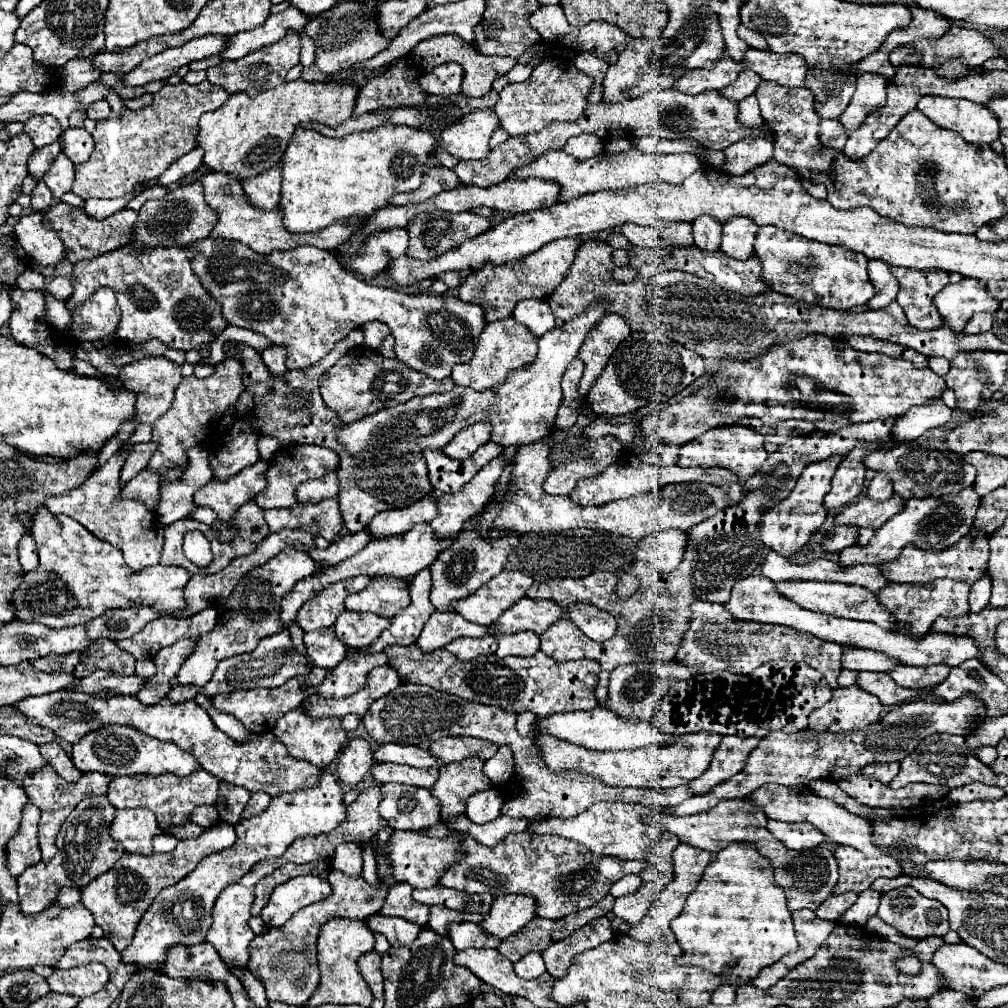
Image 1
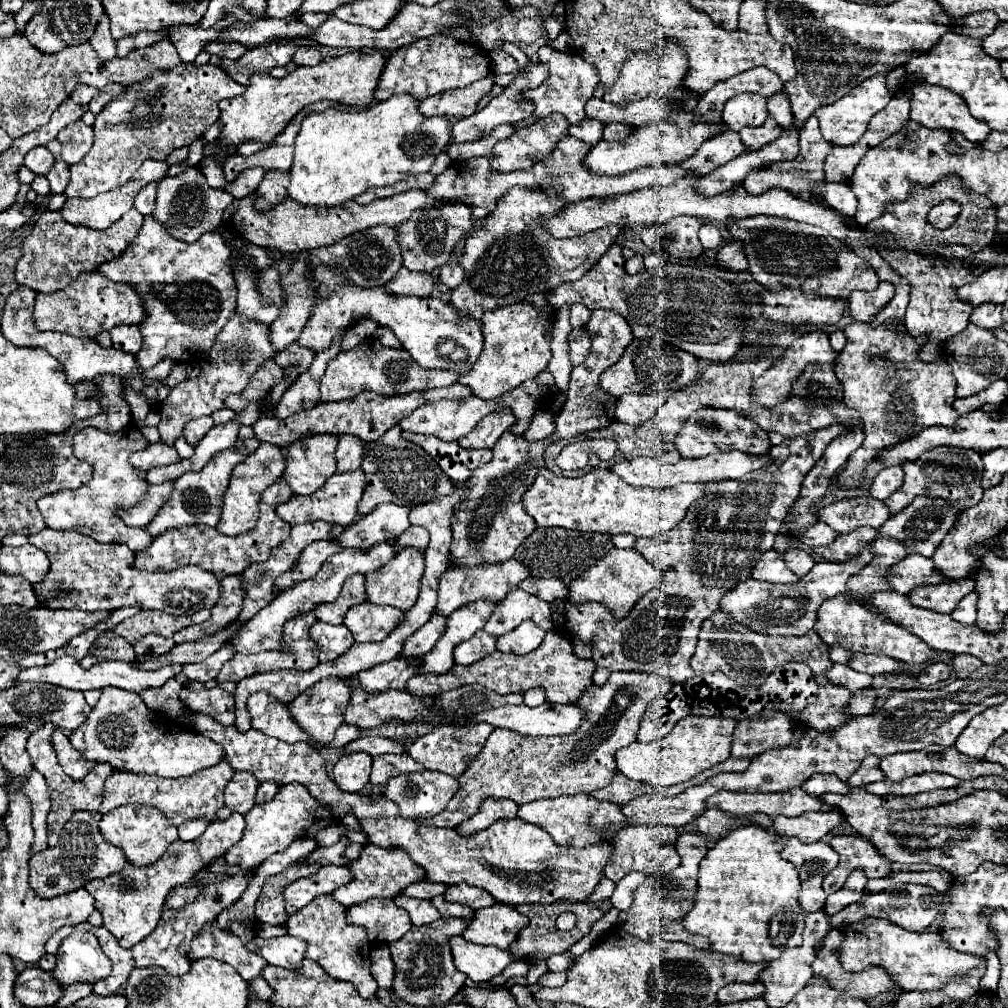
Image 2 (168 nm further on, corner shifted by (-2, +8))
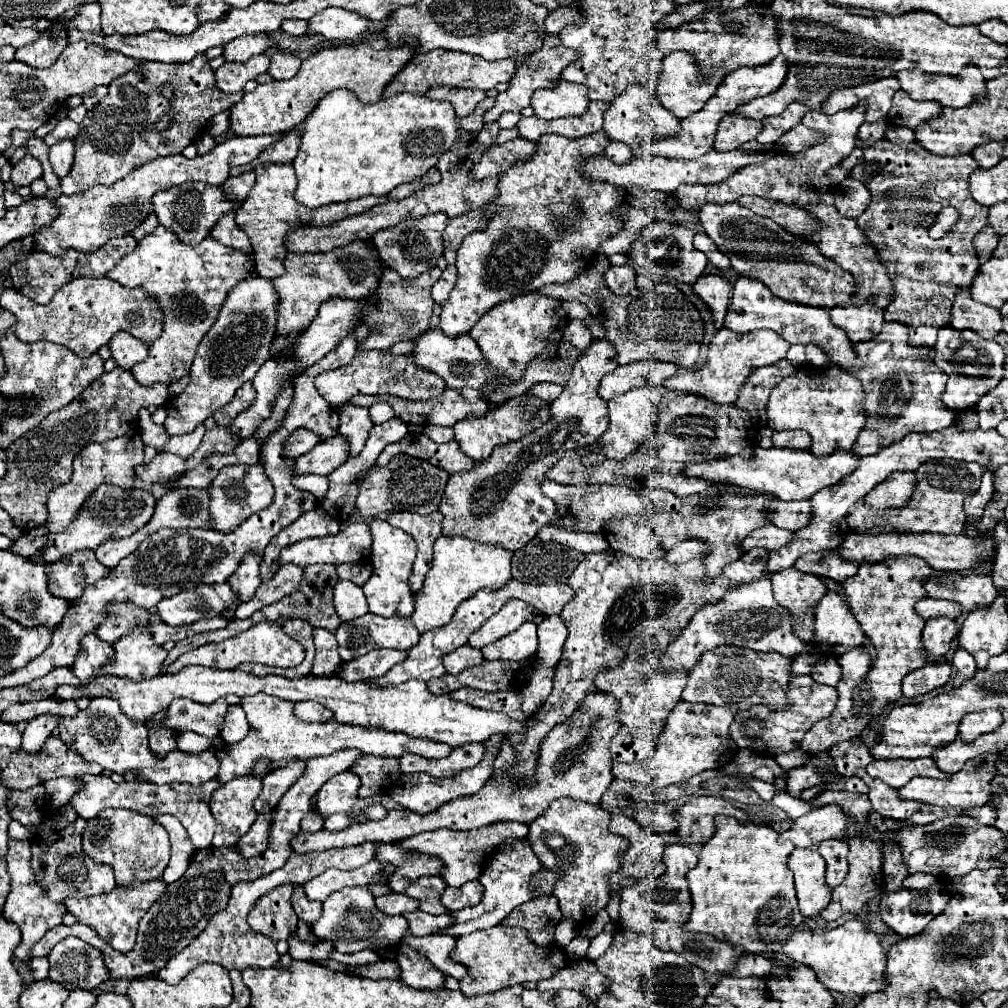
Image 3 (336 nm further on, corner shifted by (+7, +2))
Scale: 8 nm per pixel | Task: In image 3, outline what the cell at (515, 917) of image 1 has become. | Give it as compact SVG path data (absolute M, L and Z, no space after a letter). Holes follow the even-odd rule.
M491 927L483 931L475 931L469 935L457 937L457 947L449 955L455 963L461 963L467 967L465 979L459 981L459 989L469 995L485 995L495 993L505 987L525 983L525 981L541 981L553 977L559 969L567 965L567 955L561 947L555 943L551 945L533 945L533 941L527 937L527 931L521 927Z

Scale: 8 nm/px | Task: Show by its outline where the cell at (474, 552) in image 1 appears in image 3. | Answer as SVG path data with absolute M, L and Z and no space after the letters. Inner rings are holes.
M607 339L593 341L585 355L573 365L569 383L563 393L551 403L547 425L525 435L521 441L495 447L491 457L467 473L453 473L439 511L443 513L443 535L463 535L481 543L499 543L509 551L525 547L537 531L551 523L557 505L541 495L541 483L547 471L571 449L595 443L609 425L607 401L597 395L597 385L603 375L617 369L617 351Z

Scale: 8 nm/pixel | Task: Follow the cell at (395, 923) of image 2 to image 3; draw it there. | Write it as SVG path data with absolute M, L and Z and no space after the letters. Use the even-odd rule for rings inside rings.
M351 887L329 895L327 901L323 901L321 919L313 923L313 933L317 939L329 939L339 953L357 953L363 949L379 951L385 947L395 947L401 941L405 929L407 921L401 915L391 917L375 907L375 899L367 887Z

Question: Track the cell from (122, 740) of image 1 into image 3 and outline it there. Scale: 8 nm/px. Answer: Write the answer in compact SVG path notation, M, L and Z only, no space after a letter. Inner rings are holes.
M91 699L89 707L85 711L79 711L73 719L59 719L59 737L69 745L73 751L77 751L83 759L99 763L107 771L113 773L125 773L127 769L137 769L139 779L145 779L149 783L191 783L201 785L217 775L219 761L215 759L213 751L203 751L199 755L187 755L181 751L171 751L163 761L155 759L149 751L149 739L147 739L147 727L143 723L129 721L123 711L117 707L117 701L113 699Z

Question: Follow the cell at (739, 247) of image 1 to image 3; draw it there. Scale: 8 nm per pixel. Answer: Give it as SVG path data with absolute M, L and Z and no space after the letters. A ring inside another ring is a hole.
M705 275L693 285L693 293L713 313L715 329L723 327L725 311L729 305L729 291L731 291L731 283L721 275Z

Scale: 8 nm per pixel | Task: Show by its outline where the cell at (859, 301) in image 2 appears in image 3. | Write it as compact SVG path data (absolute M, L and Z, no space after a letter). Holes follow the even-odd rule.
M863 303L861 307L833 307L831 319L849 335L853 345L871 341L883 327L883 311L869 303Z

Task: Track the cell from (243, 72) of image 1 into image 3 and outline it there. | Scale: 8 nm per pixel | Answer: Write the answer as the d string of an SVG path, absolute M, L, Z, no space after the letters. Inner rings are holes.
M261 53L249 59L247 63L225 63L215 71L215 87L225 93L243 91L247 81L269 69L269 61L271 57L267 53Z

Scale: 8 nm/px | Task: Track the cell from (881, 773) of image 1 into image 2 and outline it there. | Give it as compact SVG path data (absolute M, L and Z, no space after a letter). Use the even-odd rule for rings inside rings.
M866 757L862 761L862 765L858 767L858 771L848 779L848 785L850 787L862 787L866 783L872 783L872 781L882 781L884 779L884 773L880 769L880 757Z

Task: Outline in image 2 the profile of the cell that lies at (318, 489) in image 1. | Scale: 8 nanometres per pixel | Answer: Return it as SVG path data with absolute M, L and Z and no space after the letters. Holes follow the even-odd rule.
M344 435L336 449L336 473L348 473L360 469L362 461L362 441L352 435Z

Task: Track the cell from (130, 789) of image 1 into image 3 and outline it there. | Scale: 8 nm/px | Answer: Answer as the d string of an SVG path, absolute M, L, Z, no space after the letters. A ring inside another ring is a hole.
M77 775L75 777L81 783L81 789L71 797L71 805L77 811L79 817L83 819L93 819L95 815L99 815L99 811L107 809L107 807L123 807L123 809L131 809L143 815L153 813L155 815L175 815L181 825L185 827L185 831L189 833L191 843L197 849L207 849L211 847L211 839L215 833L215 819L209 811L209 799L213 795L213 791L219 787L217 779L211 779L199 787L187 785L187 783L171 783L171 785L153 785L147 781L123 781L123 783L115 783L105 775Z

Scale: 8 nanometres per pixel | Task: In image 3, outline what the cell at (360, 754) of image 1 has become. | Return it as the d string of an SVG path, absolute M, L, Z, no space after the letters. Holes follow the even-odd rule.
M351 771L337 773L333 779L329 779L315 797L315 809L317 813L327 819L333 813L347 813L355 801L357 801L357 789L359 779Z

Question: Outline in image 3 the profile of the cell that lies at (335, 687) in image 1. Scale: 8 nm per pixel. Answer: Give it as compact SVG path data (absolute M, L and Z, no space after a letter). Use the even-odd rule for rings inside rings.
M315 701L295 703L295 715L299 719L303 719L303 721L309 721L309 723L333 719L333 713L329 709L325 709L325 707L321 707L321 703L315 703Z

